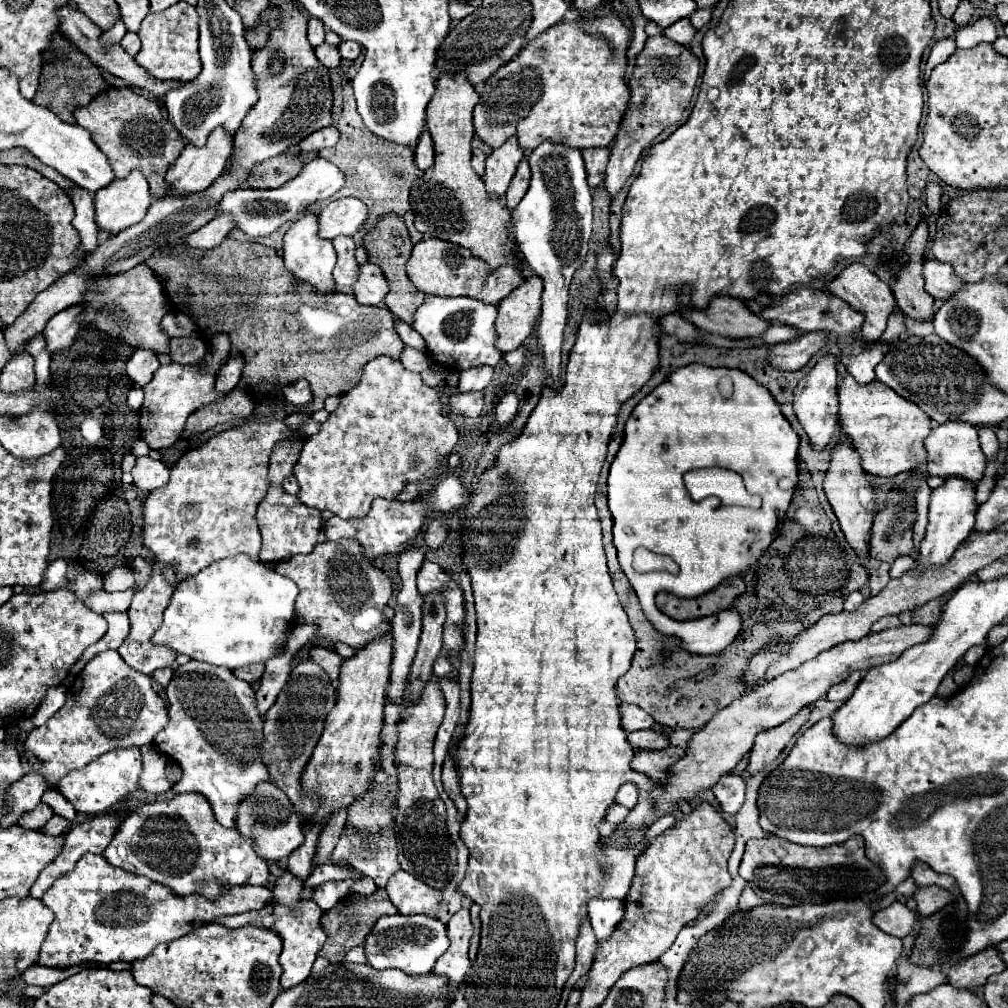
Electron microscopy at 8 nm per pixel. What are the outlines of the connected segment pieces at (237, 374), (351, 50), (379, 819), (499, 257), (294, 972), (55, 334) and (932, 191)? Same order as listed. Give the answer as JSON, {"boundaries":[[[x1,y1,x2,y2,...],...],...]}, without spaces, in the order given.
{"boundaries":[[[236,355,236,357,230,357,222,369,218,371,218,377,216,377,216,389,218,391,230,391,238,385,240,377,242,377,242,369,244,369,244,359,242,355]],[[342,41,338,45,338,49,340,49,340,55,344,59,348,59,348,61,354,61,360,55,360,51,362,51,362,47,356,41]],[[372,781,364,795,348,807,348,831,356,833,360,829,368,829,372,835,376,835,380,827,388,827,388,823,394,823,392,811,384,807,384,795,388,795,388,791,390,787,386,783]],[[442,75,438,79,436,93,426,111,426,127,434,141,436,161,434,167,420,177,420,181,412,183,410,207,416,217,414,223,420,233,428,233,436,239,470,249,478,259,484,259,488,263,488,269,492,273,500,269,500,265,526,269,528,265,524,263,524,257,520,255,520,251,516,251,516,243,512,243,510,239,510,211,500,205,500,199,486,195,484,179,470,167,470,143,474,137,472,111,478,99,480,95,468,83,468,79,464,79,464,75]],[[310,899,310,901,302,901,296,911,288,911,286,907,282,907,278,903,276,905,270,903,270,905,262,907,260,911,246,911,246,913,240,913,240,915,222,915,220,919,214,919,214,923,220,923,228,929,254,925,254,927,270,929,270,931,278,933,278,937,284,943,282,953,280,953,280,965,284,969,284,973,280,977,280,985,282,985,282,989,290,989,290,987,302,983,310,975,314,959,316,959,318,951,322,949,322,945,326,941,326,933,320,927,320,917,322,917,322,909]],[[72,305,60,313,56,313,46,329,44,329,44,335,46,335,46,341,48,341,48,349,50,353,54,351,62,351,62,349,68,349,72,345,72,341,76,339,78,331,82,329,82,323,78,321,78,315,84,311,84,305]],[[930,181,926,185,926,201,928,201,928,209,932,213,940,213,940,197,942,197,942,187,934,181]]]}

